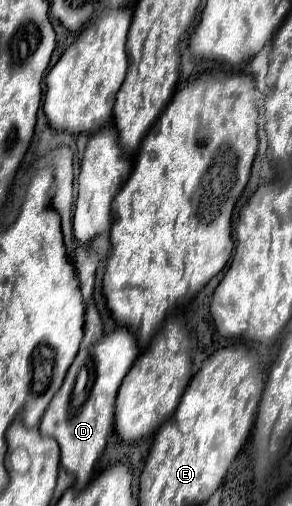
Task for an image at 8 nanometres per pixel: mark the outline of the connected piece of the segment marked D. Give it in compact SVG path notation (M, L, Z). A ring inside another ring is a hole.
M117 328L113 334L103 336L97 344L93 344L85 352L85 358L81 358L81 354L75 358L75 362L71 364L71 368L65 376L63 386L59 388L55 398L51 400L47 412L41 420L41 434L51 436L59 442L61 466L69 474L75 476L75 490L83 490L87 486L87 482L93 474L93 466L95 466L97 458L101 456L101 452L105 450L107 438L113 432L115 396L117 396L119 386L121 386L121 380L129 372L129 366L133 366L137 354L139 354L137 340L127 328ZM87 364L91 364L91 368L93 368L93 374L91 374L93 386L87 392L81 406L75 406L71 402L71 394L73 394L73 388L75 388L75 382L77 382L81 368L87 366Z

